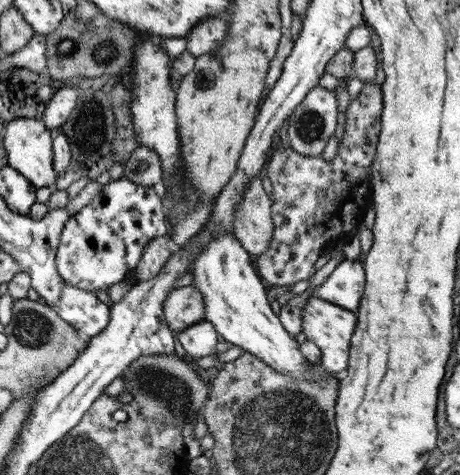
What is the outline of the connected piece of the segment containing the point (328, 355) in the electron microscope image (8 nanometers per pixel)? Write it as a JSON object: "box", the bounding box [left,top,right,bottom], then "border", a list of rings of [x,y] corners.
{"box":[301,295,356,374],"border":[[[312,295],[301,311],[301,331],[305,339],[312,341],[320,350],[319,364],[332,374],[346,369],[350,338],[355,328],[356,318],[353,312],[328,303]]]}

